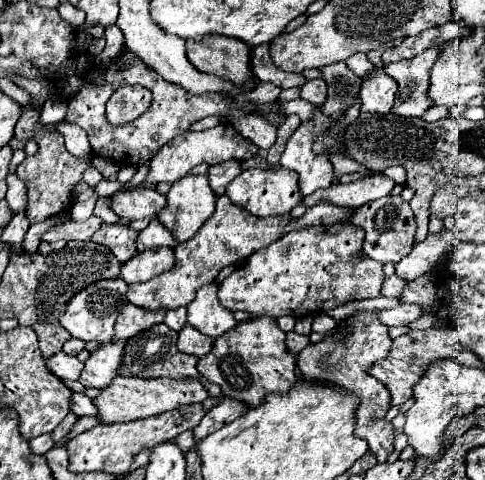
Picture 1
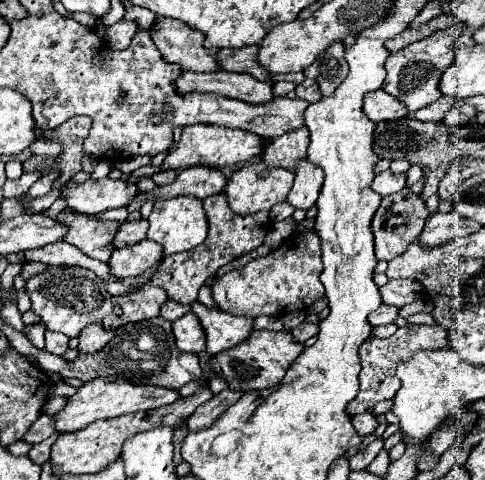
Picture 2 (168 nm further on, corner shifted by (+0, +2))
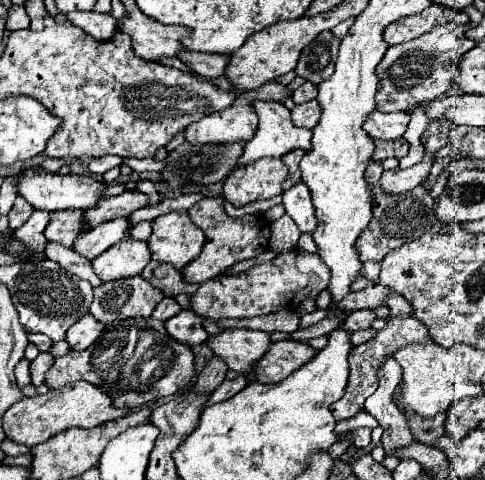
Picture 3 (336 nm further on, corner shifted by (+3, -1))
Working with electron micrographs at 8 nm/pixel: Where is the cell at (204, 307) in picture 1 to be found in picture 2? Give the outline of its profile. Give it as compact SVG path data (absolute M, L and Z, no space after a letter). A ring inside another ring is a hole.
M193 302L191 310L199 316L207 332L207 354L211 356L235 348L255 330L253 318L235 318L223 310L209 310L199 302Z

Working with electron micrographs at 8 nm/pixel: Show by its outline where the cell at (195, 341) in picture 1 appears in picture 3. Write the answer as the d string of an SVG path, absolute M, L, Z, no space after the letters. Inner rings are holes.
M180 311L178 315L174 315L174 319L168 319L166 323L166 331L180 341L182 345L194 347L200 345L208 339L206 329L200 323L200 317L194 311Z

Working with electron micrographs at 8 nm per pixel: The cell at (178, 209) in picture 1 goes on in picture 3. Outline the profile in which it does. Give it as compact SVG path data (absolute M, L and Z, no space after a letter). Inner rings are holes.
M170 211L152 221L152 235L148 239L148 245L152 251L152 259L172 263L180 271L186 263L190 263L194 257L200 255L204 247L204 233L202 229L194 227L194 223L190 223L188 211Z

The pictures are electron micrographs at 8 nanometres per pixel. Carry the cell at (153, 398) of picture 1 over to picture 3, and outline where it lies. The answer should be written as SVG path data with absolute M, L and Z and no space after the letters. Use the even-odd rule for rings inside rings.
M78 381L70 383L62 389L54 389L46 395L36 395L36 397L24 397L22 401L14 403L6 413L4 413L4 433L8 439L16 443L24 443L28 447L34 447L38 443L48 441L52 435L58 435L70 427L96 427L106 421L118 419L128 415L130 409L118 409L110 395L102 391L100 387L94 387L92 383Z

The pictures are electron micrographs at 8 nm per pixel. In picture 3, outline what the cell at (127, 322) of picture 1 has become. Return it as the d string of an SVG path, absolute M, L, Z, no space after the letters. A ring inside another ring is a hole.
M140 275L108 281L102 287L94 289L90 313L106 325L130 317L150 317L162 297L164 293L152 287Z

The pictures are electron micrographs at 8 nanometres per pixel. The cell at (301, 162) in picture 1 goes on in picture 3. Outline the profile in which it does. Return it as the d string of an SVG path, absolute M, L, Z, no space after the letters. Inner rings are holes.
M300 181L298 185L284 191L282 197L284 197L286 213L296 221L298 229L302 233L312 233L316 229L316 217L314 217L314 207L310 199L310 189L306 187L306 183Z

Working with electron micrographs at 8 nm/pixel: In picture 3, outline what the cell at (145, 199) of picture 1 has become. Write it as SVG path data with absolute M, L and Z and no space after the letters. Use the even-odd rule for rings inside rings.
M26 169L20 173L22 179L18 183L18 193L34 207L42 211L76 211L90 209L100 199L104 199L104 191L108 187L106 181L98 181L90 175L54 175L40 169Z

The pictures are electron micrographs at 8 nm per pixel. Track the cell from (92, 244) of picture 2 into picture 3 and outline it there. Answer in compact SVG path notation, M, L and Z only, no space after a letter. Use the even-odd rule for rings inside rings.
M56 211L50 215L52 219L44 231L48 241L62 243L64 247L74 247L74 241L78 239L78 235L88 231L84 211Z

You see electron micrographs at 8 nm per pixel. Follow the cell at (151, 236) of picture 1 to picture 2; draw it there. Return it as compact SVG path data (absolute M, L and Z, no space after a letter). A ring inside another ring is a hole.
M127 220L119 226L117 234L113 236L113 246L115 248L123 248L129 244L137 244L139 240L145 240L145 232L147 232L147 220Z

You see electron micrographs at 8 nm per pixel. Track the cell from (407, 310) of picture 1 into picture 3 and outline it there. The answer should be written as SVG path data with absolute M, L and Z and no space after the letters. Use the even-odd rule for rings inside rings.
M352 311L344 323L344 327L348 331L358 331L358 329L370 329L372 323L376 319L376 313L374 311Z

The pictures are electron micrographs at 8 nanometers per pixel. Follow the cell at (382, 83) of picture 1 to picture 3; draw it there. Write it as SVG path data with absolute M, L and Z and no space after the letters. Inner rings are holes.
M374 109L366 121L364 131L374 139L400 139L406 133L410 121L410 113L380 113Z

